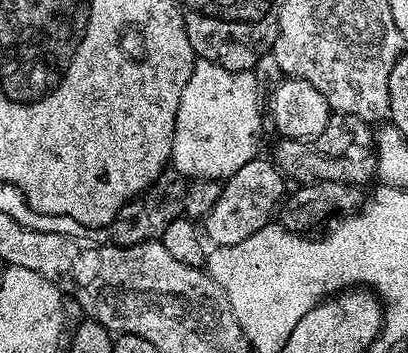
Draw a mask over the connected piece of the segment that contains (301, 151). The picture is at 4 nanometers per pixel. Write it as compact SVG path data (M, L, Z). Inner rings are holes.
M351 113L331 116L328 127L315 137L287 137L279 140L272 160L287 178L295 177L298 183L312 181L344 181L348 185L361 186L362 181L375 176L378 155L374 148L375 130L367 122Z

